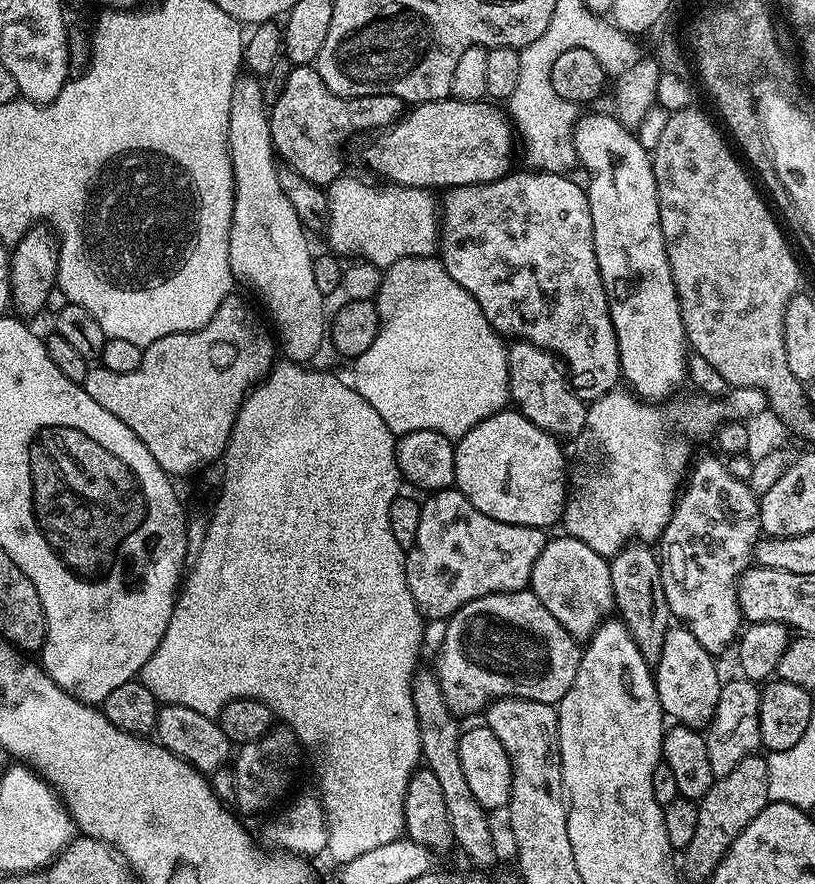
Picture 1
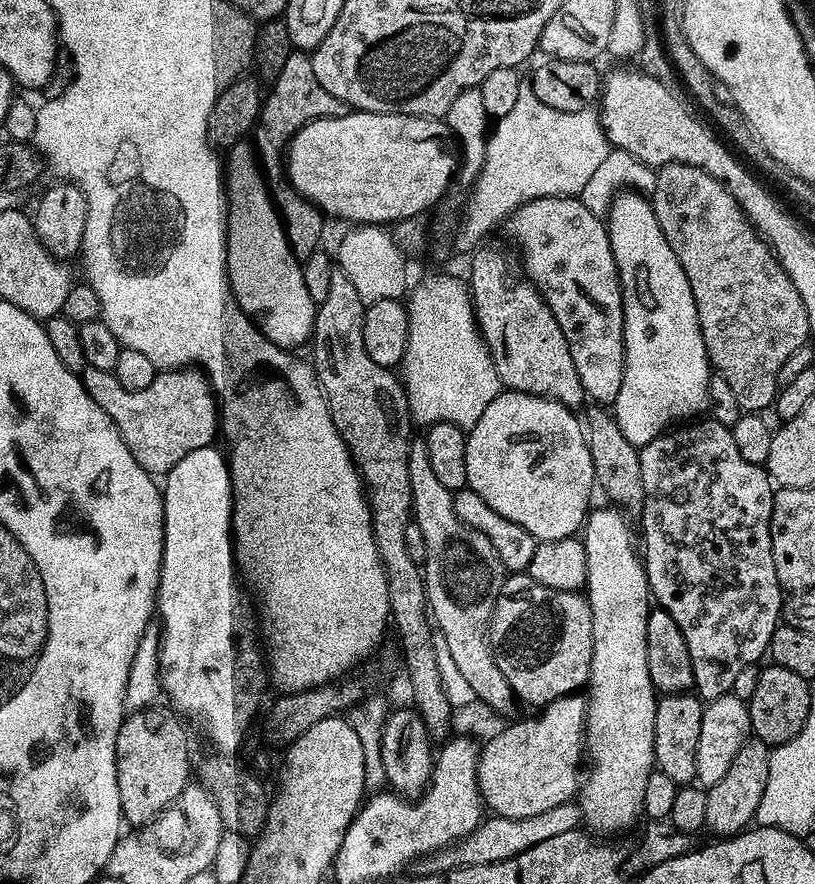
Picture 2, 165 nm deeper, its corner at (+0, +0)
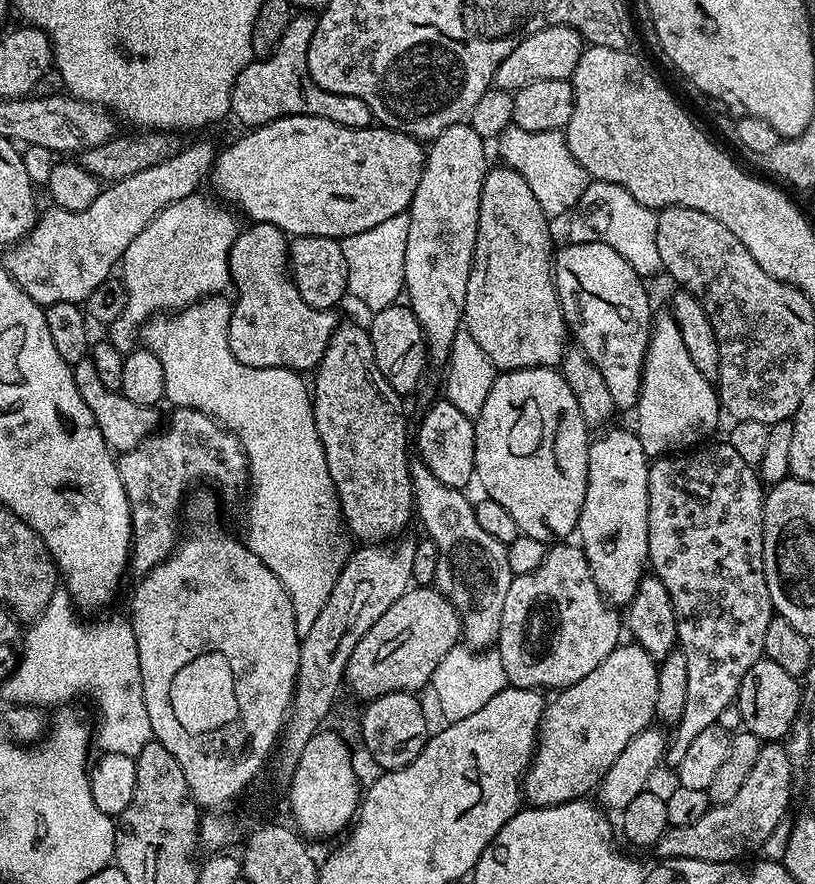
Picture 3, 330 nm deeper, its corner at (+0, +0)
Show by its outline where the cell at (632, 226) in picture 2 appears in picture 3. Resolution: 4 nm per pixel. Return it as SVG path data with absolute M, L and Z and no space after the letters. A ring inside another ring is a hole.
M670 314L655 317L634 415L636 437L650 458L676 454L689 446L699 445L707 441L711 437L708 435L720 424L722 409L717 389L713 381L702 378L702 373L695 368L694 358L690 358L678 330L678 322L674 322Z

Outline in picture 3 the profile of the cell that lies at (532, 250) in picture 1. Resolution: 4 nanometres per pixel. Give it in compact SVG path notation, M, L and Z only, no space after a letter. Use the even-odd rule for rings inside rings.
M602 242L565 245L561 252L559 249L555 253L554 275L560 309L571 339L602 370L617 410L635 409L654 323L652 300L644 289L645 281L614 246Z

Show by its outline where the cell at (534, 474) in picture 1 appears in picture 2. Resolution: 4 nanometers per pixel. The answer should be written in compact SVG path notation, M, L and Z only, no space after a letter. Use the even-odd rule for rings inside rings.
M502 390L496 395L494 402L490 402L490 406L486 406L486 411L482 413L482 418L478 418L478 422L474 422L474 426L467 429L466 435L468 437L466 442L467 487L475 490L478 498L482 498L482 502L486 502L486 506L490 506L490 510L496 511L497 514L502 514L502 518L510 518L510 522L518 522L518 526L522 526L522 530L530 530L530 534L537 542L576 536L583 529L590 511L588 503L592 500L592 488L595 489L597 483L594 462L590 458L590 446L584 437L584 425L581 417L573 409L541 396Z

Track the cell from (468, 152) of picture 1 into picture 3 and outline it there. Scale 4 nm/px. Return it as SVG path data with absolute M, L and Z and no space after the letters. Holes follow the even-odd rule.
M280 116L263 124L261 128L245 131L228 149L217 155L216 163L212 165L210 184L220 188L220 192L232 204L237 204L249 217L249 221L257 224L273 224L278 226L289 237L330 236L343 238L362 234L362 230L370 230L370 226L378 226L378 222L386 222L386 218L394 218L394 214L408 211L414 198L414 190L418 190L418 182L422 178L422 170L426 167L426 148L421 141L415 140L404 132L395 132L392 128L375 126L376 128L351 128L351 123L341 122L327 116Z

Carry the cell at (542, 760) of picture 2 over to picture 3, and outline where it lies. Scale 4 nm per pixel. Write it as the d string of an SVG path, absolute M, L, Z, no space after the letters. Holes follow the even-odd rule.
M624 642L602 661L598 670L590 670L586 678L557 691L555 696L556 700L547 701L544 716L540 719L536 753L532 755L532 763L522 781L523 799L538 808L578 800L599 789L606 770L614 766L618 754L626 750L626 746L643 728L653 723L658 698L658 662L650 654L646 654L640 644Z

